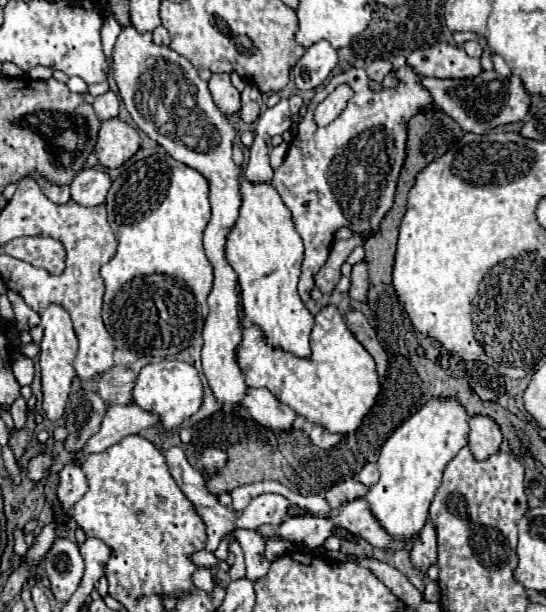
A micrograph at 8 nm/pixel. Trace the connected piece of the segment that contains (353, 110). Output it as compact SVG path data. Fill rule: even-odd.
M410 66L396 70L396 74L400 84L380 92L368 88L366 72L362 68L352 68L334 76L314 94L298 126L298 134L290 142L284 162L274 170L272 186L288 206L294 228L306 248L298 284L304 302L310 300L314 276L330 254L334 232L346 226L358 234L374 234L380 220L392 208L398 174L406 158L406 124L416 112L432 106L430 92L420 86L418 74ZM338 84L348 84L354 90L354 98L334 122L326 128L318 128L312 118L314 108L332 94Z

